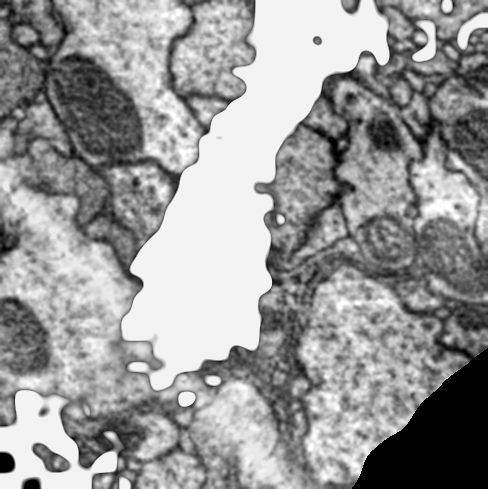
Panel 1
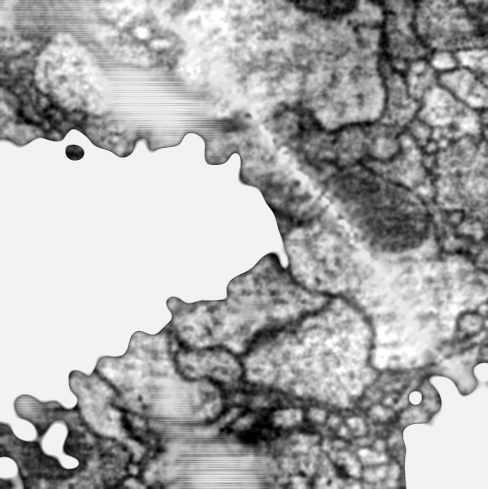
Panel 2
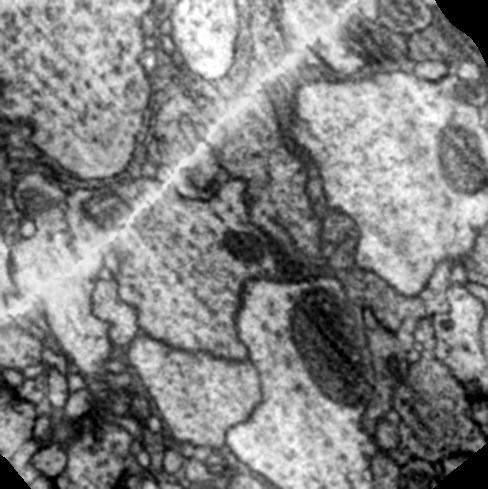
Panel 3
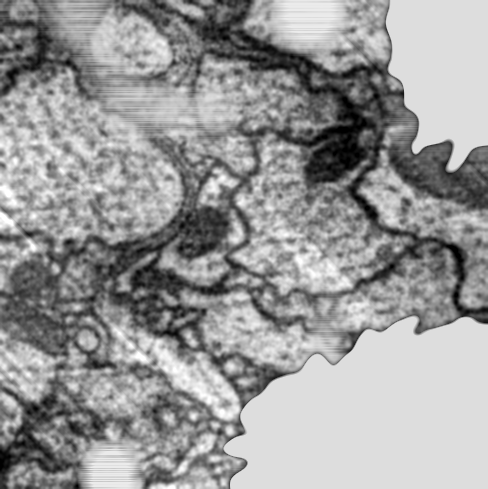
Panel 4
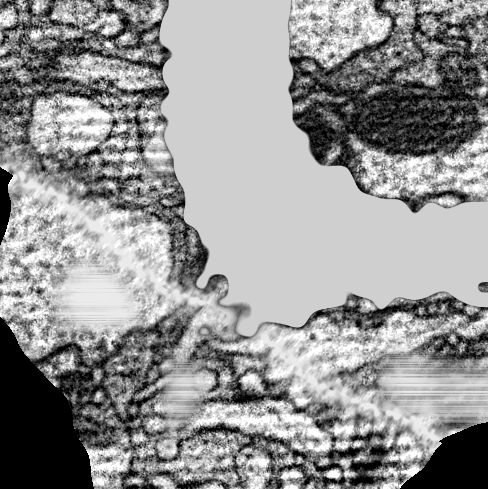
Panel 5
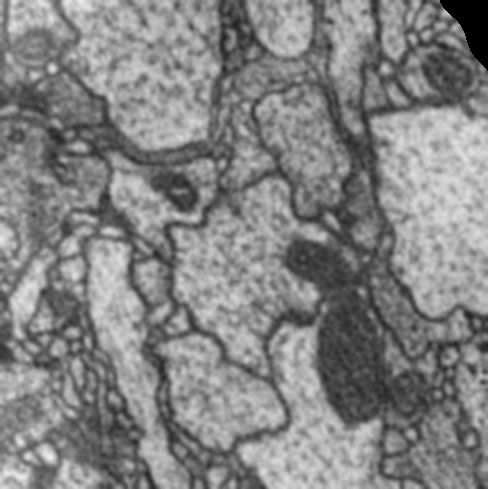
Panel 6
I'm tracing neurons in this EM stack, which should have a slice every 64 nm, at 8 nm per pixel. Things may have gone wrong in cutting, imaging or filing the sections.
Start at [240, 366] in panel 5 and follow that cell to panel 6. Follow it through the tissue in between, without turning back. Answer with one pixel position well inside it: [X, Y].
[72, 244]

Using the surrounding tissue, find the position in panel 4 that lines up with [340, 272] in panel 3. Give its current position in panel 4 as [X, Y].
[398, 112]

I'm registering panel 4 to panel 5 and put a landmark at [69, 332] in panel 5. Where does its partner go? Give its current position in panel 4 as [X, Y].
[42, 219]

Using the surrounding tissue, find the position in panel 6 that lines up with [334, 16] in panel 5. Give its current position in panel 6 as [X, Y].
[438, 260]

